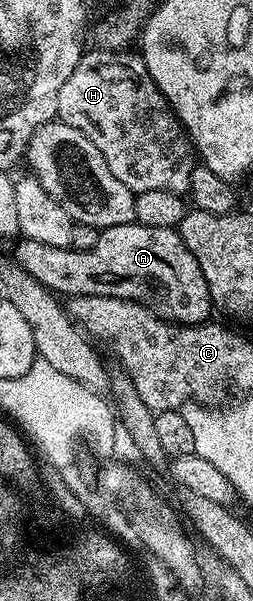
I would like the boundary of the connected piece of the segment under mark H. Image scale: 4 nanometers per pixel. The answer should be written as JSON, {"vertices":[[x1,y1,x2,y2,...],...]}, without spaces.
{"vertices":[[96,48,81,54,75,71,59,90,57,117,75,131,83,131,99,147,99,155,107,159,111,175,135,195,163,189,186,194,195,150,181,120,173,114,136,52]]}

